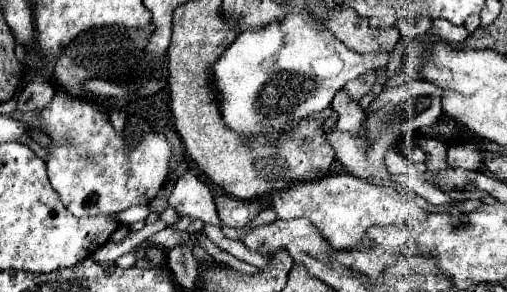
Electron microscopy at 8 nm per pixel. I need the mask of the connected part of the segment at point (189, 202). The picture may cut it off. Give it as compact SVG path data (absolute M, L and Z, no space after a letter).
M184 173L176 181L168 205L174 207L182 217L192 217L200 219L202 223L220 225L220 217L216 213L210 189L202 181L198 181L192 173Z

